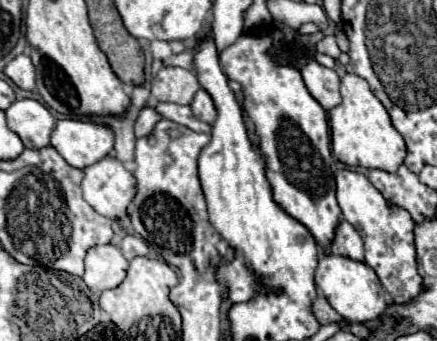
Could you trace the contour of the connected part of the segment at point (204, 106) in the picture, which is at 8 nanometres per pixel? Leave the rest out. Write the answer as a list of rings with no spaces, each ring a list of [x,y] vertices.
[[[200,88],[200,90],[196,92],[194,102],[192,102],[190,108],[192,108],[194,116],[198,116],[200,120],[204,120],[204,122],[208,122],[208,124],[212,124],[212,122],[216,120],[216,106],[214,106],[214,102],[212,102],[212,96],[210,96],[204,88]]]

